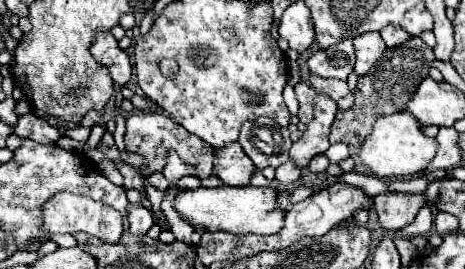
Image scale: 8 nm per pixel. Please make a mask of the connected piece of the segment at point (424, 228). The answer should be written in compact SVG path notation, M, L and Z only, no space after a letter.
M436 197L436 199L434 199L434 201L432 201L430 204L422 207L422 209L420 209L420 211L416 215L414 221L401 230L405 238L424 235L431 230L431 228L433 227L433 219L431 216L430 207L434 207L438 199L440 199L440 197Z

